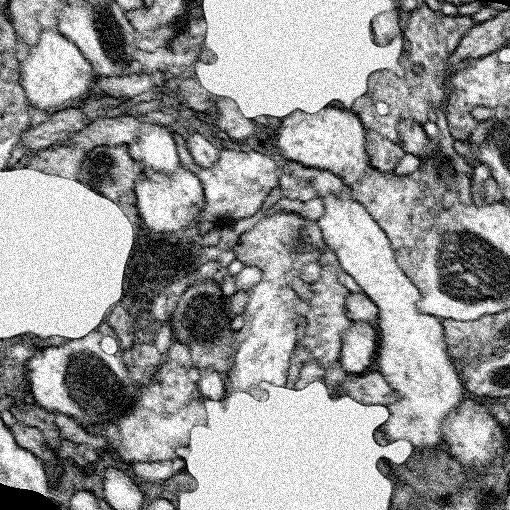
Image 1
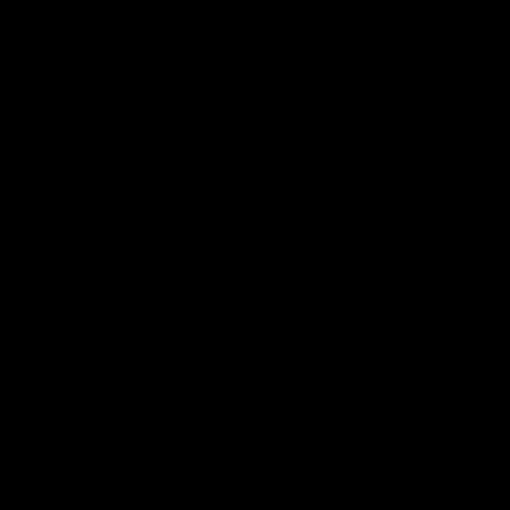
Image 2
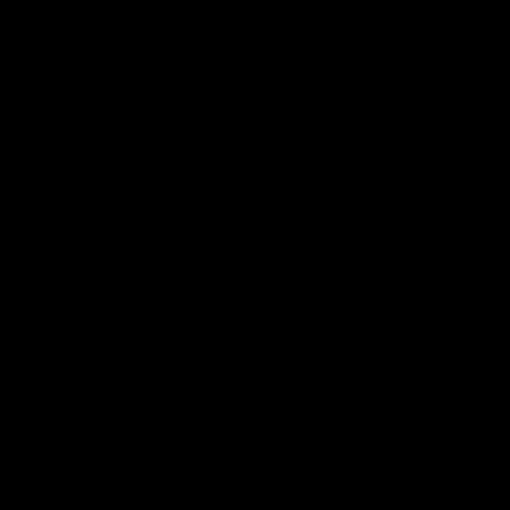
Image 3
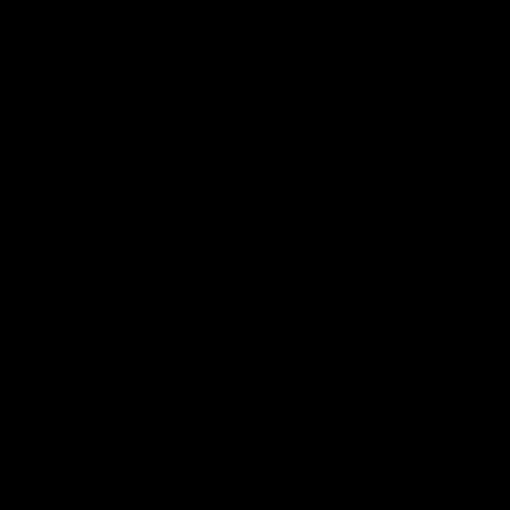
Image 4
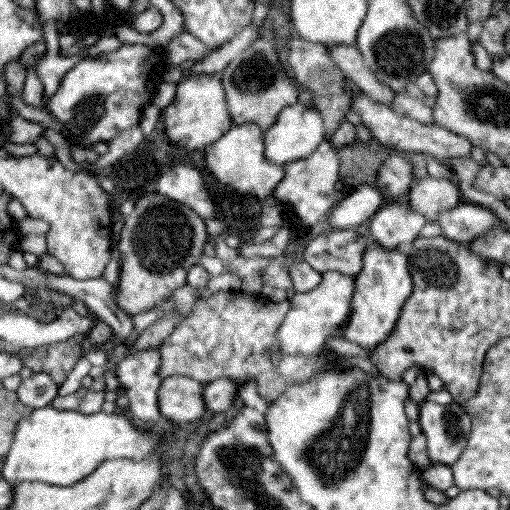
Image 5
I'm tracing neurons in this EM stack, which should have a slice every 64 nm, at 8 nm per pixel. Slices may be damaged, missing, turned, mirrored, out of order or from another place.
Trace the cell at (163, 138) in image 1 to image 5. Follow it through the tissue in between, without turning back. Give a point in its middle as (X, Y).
(297, 134)

